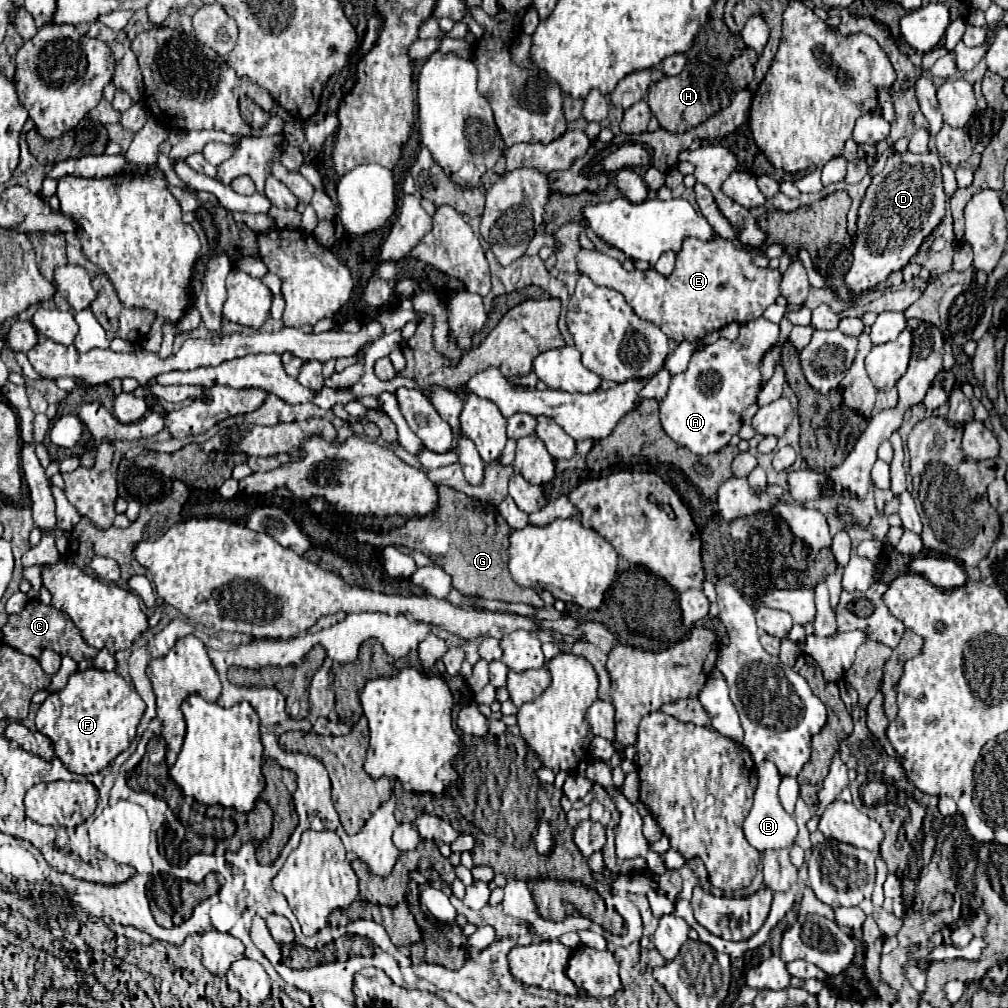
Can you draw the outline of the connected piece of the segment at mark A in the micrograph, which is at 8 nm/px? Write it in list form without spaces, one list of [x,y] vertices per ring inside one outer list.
[[[764,317],[740,327],[736,341],[720,337],[704,351],[696,351],[684,373],[674,375],[666,399],[660,403],[660,421],[670,439],[696,455],[708,455],[722,449],[732,435],[740,431],[740,413],[756,401],[762,387],[760,361],[778,341],[780,327]]]

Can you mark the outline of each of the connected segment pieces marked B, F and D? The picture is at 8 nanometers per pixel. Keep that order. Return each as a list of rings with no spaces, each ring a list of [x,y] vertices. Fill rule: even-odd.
[[[770,761],[758,763],[756,769],[758,769],[758,787],[756,787],[756,793],[754,793],[754,805],[750,809],[750,815],[744,821],[744,835],[746,835],[748,843],[752,847],[756,847],[758,851],[790,847],[794,843],[796,835],[798,835],[798,827],[796,827],[796,821],[792,819],[792,815],[788,815],[784,811],[784,807],[780,805],[780,799],[778,799],[780,773],[778,773],[776,765],[770,763]]]
[[[90,667],[86,671],[76,671],[62,691],[46,697],[36,715],[36,727],[42,735],[52,739],[56,757],[70,771],[96,775],[106,769],[116,755],[128,749],[144,711],[146,705],[136,689],[118,673]]]
[[[894,153],[882,173],[872,177],[870,187],[858,209],[856,237],[852,243],[852,265],[844,283],[852,297],[872,291],[894,271],[904,269],[916,255],[926,237],[936,231],[946,215],[946,195],[942,187],[942,163],[938,153],[914,155]]]

